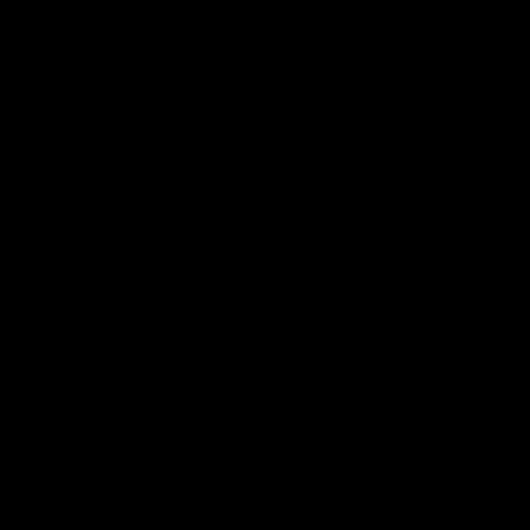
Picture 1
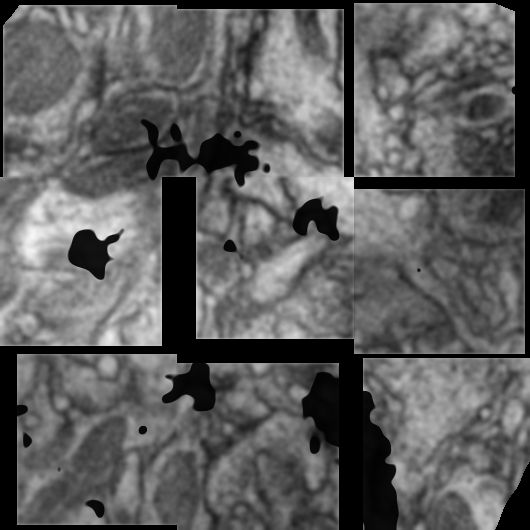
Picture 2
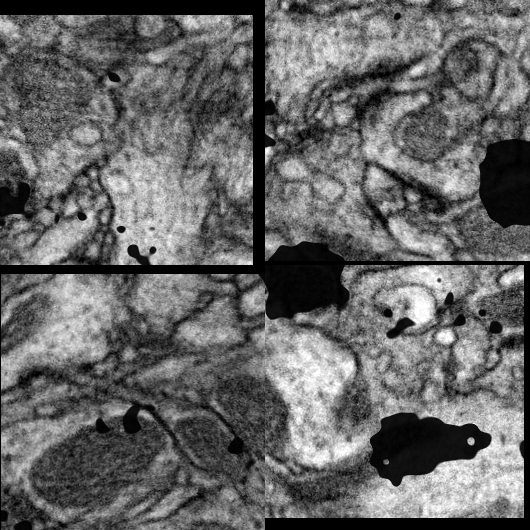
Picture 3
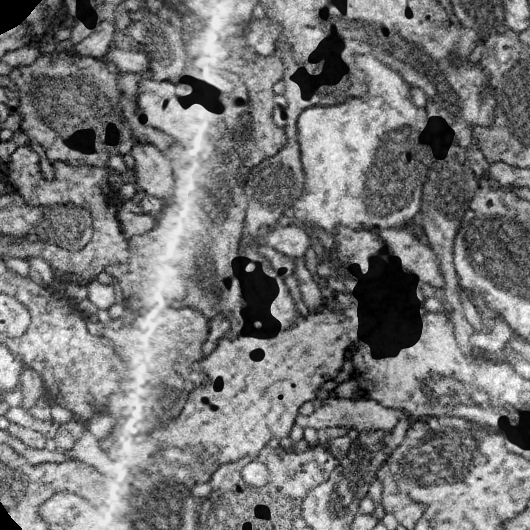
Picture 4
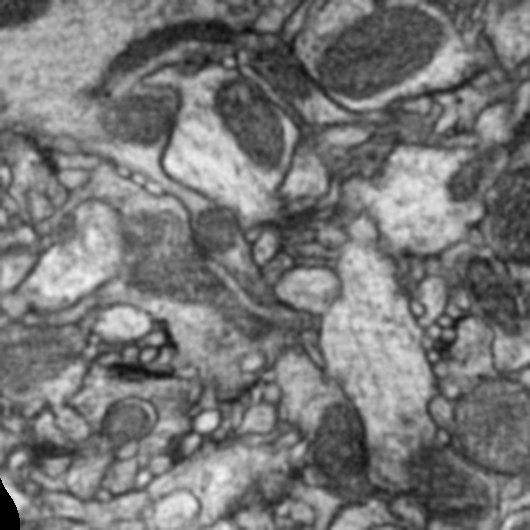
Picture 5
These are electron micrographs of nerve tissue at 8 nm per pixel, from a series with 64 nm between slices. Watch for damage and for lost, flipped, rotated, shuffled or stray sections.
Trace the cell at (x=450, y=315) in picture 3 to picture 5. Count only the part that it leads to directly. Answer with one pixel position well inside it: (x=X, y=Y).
(x=216, y=324)

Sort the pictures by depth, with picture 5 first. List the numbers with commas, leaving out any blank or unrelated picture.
5, 4, 3, 2

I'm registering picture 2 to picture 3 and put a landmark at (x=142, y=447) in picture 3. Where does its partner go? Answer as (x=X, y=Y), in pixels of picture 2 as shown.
(x=173, y=60)

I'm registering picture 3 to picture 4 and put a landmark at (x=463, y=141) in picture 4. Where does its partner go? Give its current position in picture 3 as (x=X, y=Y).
(x=238, y=482)

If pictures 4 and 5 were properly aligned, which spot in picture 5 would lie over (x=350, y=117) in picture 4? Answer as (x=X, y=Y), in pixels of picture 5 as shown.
(x=187, y=127)

